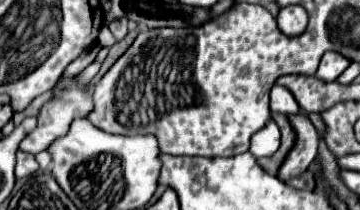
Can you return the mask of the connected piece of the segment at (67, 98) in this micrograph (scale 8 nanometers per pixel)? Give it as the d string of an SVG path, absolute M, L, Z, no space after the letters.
M67 79L57 85L53 99L43 105L39 113L39 125L31 131L21 143L21 151L31 151L29 143L35 143L35 153L45 151L57 137L65 135L75 115L87 117L93 109L91 93L85 87L77 87L73 79Z

